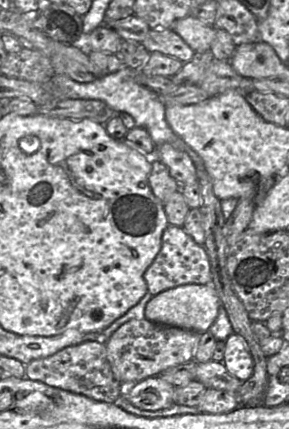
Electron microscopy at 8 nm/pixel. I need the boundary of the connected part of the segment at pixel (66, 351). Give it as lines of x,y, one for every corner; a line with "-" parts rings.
99,341
69,346
49,357
33,360
26,365
25,376
101,402
114,403
121,394
122,385
114,377
107,360
105,343

